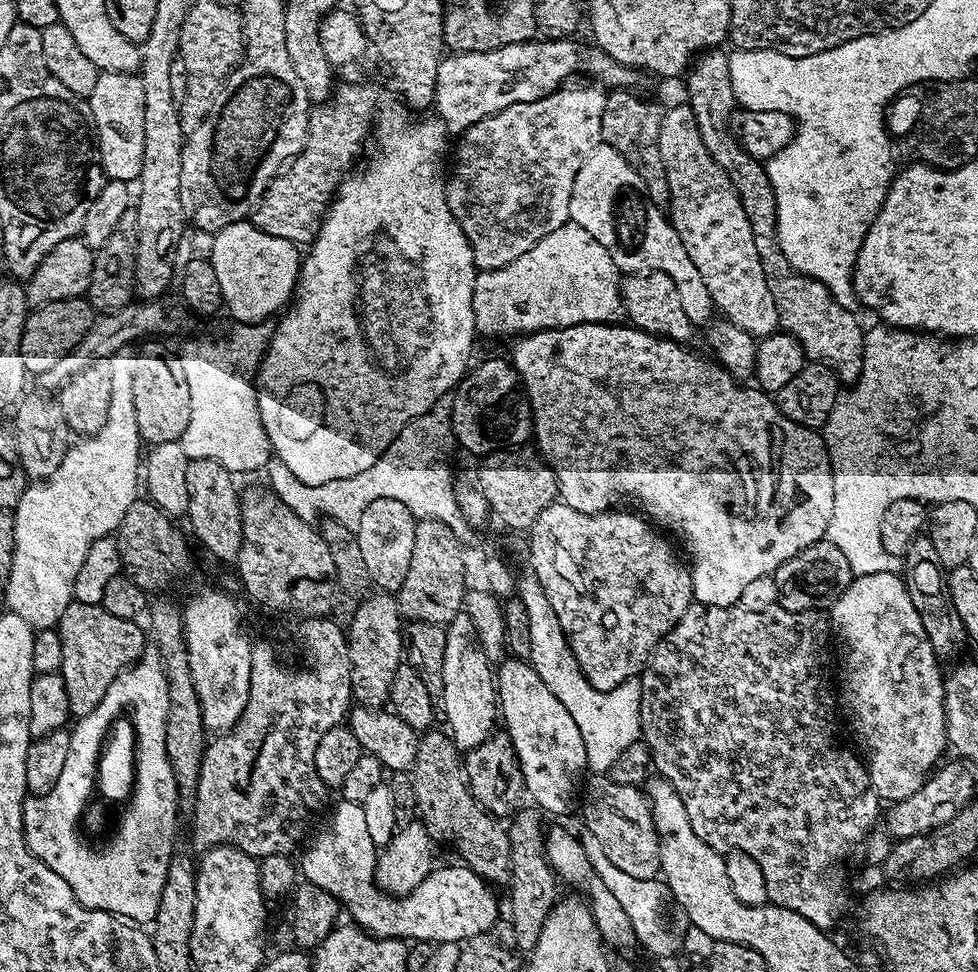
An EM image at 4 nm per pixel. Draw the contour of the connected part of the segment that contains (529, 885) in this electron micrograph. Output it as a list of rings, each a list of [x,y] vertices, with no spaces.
[[[534,806],[523,807],[507,827],[509,842],[511,842],[511,882],[510,882],[510,923],[514,926],[516,948],[530,954],[537,946],[538,938],[544,929],[545,922],[558,902],[558,877],[549,865],[545,854],[544,838],[546,835],[543,815]]]

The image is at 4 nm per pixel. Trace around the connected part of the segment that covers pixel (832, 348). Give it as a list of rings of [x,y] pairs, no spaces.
[[[717,46],[701,52],[686,73],[688,80],[688,97],[686,103],[694,114],[694,122],[698,122],[698,134],[702,134],[702,146],[706,146],[706,154],[718,162],[718,166],[730,178],[738,198],[742,202],[742,210],[746,210],[746,218],[750,222],[750,234],[754,234],[754,247],[758,249],[758,262],[762,262],[762,274],[766,274],[766,286],[770,286],[770,298],[774,298],[774,306],[778,306],[780,328],[790,333],[802,346],[805,357],[809,361],[826,366],[835,374],[841,385],[851,386],[860,377],[864,361],[864,334],[856,321],[855,311],[842,307],[826,286],[814,278],[804,276],[790,262],[786,262],[786,254],[782,254],[776,219],[778,210],[774,202],[774,190],[770,186],[768,169],[761,161],[754,159],[738,142],[732,131],[732,116],[738,110],[734,82],[730,82],[729,53]]]

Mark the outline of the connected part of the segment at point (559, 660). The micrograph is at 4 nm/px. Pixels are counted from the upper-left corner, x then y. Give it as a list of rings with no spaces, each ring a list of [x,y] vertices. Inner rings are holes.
[[[532,584],[524,590],[519,589],[518,599],[526,606],[526,614],[530,618],[530,650],[532,655],[530,663],[535,668],[542,682],[550,686],[550,694],[558,698],[570,710],[570,715],[578,724],[578,731],[582,734],[585,742],[587,767],[593,773],[607,773],[608,767],[638,739],[640,731],[640,702],[641,684],[638,680],[633,681],[631,686],[621,686],[603,692],[598,690],[582,674],[578,662],[568,645],[568,639],[564,637],[562,626],[557,624],[556,615],[542,591],[539,584]],[[632,688],[632,692],[631,689]]]

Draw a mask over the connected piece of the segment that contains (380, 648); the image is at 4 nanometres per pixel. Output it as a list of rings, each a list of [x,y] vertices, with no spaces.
[[[383,590],[375,594],[364,597],[346,628],[348,657],[352,663],[352,699],[365,708],[384,708],[388,704],[394,674],[404,660],[404,634],[397,597]]]

